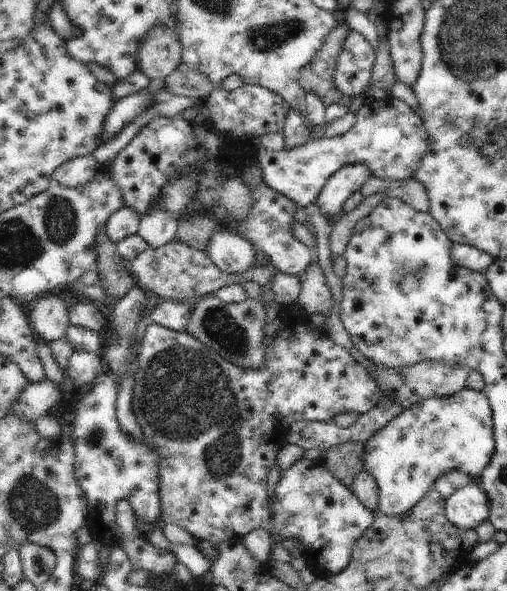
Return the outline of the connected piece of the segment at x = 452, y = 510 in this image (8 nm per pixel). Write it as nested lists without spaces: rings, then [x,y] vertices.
[[[477,480],[467,483],[445,498],[447,518],[464,531],[475,530],[483,521],[488,520],[489,513],[489,496],[481,490]]]

